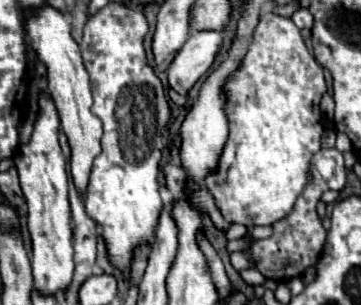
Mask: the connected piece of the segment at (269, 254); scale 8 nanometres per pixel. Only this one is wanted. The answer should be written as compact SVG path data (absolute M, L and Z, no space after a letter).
M312 163L310 181L304 187L304 191L300 193L292 213L272 225L272 229L274 229L272 237L250 245L248 259L250 259L252 267L258 269L266 279L272 279L276 283L288 283L294 277L304 277L304 273L316 265L316 261L320 259L324 241L326 241L326 229L316 213L316 203L320 201L320 197L326 189L328 189L328 181L320 177L318 169Z

